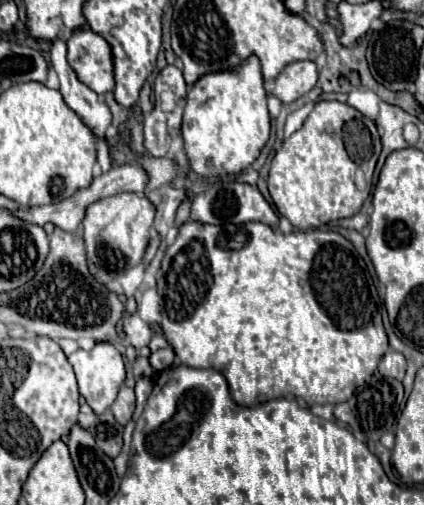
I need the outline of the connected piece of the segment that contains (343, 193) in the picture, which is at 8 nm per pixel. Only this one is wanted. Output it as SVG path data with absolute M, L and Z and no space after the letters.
M336 100L316 102L304 126L294 132L272 158L268 178L272 202L276 210L300 230L306 230L310 226L318 228L340 218L350 218L362 208L364 200L368 198L368 192L360 192L356 188L356 164L348 158L344 150L342 130L346 118L352 118L350 114L358 112L348 104Z

